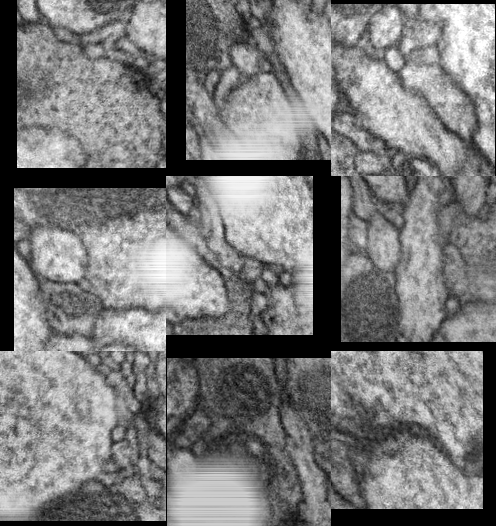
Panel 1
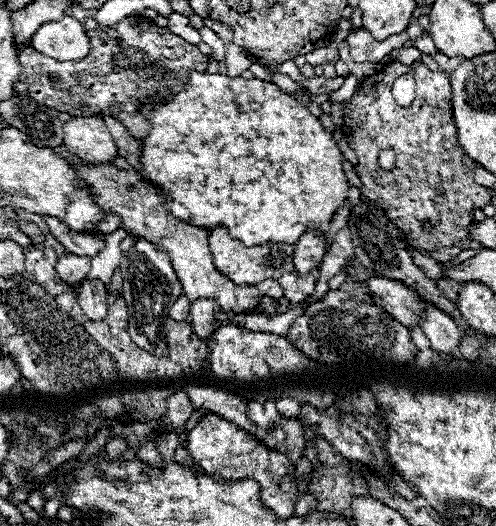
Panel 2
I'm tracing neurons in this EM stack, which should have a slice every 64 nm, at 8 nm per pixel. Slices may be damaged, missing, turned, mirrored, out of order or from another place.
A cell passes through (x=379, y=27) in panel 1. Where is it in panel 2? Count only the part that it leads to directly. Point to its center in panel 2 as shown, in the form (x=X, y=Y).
(x=296, y=287)

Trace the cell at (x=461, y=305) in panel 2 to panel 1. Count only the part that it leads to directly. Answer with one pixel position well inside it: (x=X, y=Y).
(x=386, y=179)

